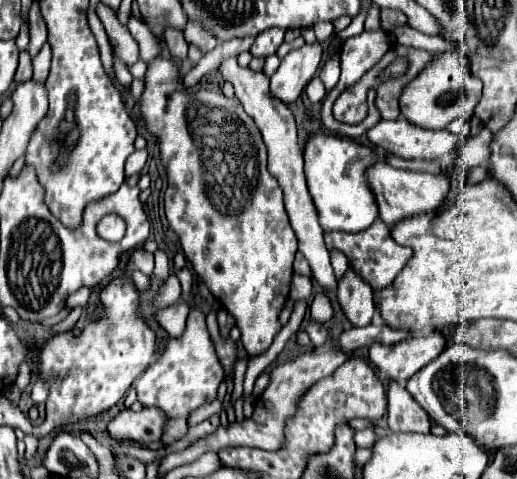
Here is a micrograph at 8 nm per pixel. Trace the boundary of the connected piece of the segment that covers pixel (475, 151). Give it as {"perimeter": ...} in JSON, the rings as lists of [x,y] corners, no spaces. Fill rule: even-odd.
{"perimeter":[[[485,127],[481,129],[479,135],[469,137],[463,147],[457,151],[457,165],[461,165],[463,169],[471,169],[477,165],[483,165],[487,161],[489,155],[489,143],[493,139],[493,133],[487,131]]]}

